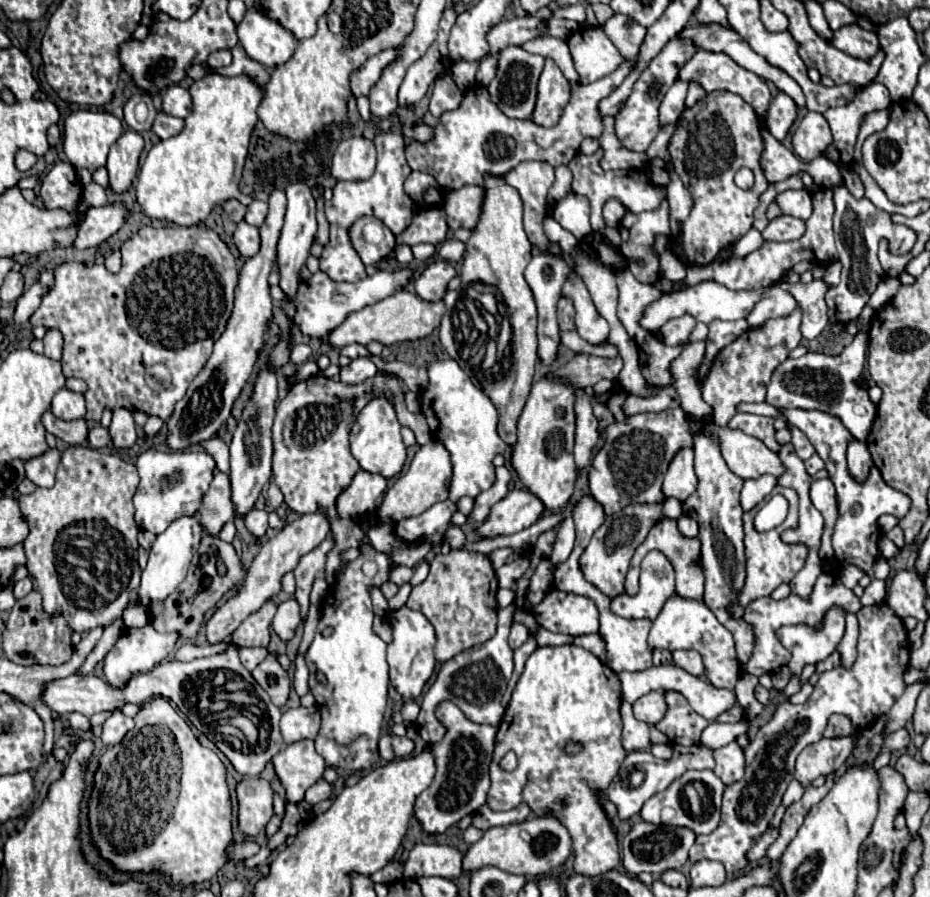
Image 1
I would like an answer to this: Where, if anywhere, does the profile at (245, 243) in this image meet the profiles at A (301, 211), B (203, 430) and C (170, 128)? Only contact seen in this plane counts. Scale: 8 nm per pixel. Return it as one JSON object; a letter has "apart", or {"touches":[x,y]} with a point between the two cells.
{"A":"apart","B":{"touches":[260,243]},"C":"apart"}

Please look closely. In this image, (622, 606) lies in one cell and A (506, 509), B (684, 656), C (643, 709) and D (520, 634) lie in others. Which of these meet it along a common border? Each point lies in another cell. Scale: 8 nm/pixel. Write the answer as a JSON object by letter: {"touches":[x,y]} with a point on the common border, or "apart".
{"A":"apart","B":"apart","C":"apart","D":"apart"}

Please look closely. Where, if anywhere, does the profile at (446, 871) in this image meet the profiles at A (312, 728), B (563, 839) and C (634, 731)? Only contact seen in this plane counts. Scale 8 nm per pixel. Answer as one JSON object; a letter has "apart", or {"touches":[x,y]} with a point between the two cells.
{"A":"apart","B":{"touches":[462,864]},"C":"apart"}

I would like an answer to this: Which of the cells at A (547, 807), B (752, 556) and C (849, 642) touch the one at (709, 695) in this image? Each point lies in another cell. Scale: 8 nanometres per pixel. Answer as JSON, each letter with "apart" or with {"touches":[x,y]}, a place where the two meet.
{"A":{"touches":[620,685]},"B":"apart","C":"apart"}

